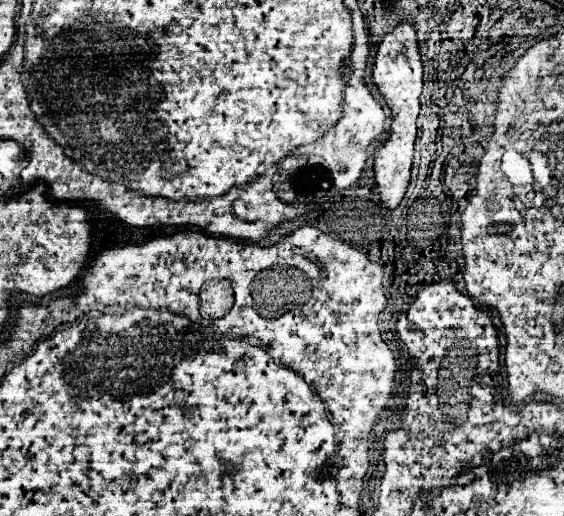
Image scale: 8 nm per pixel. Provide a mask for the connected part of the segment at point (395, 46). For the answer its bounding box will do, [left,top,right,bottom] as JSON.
[373,19,423,209]

